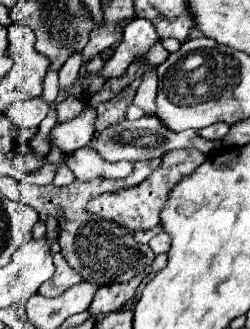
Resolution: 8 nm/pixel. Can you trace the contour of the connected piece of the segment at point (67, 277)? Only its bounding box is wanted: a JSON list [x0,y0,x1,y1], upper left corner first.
[46,254,82,296]

